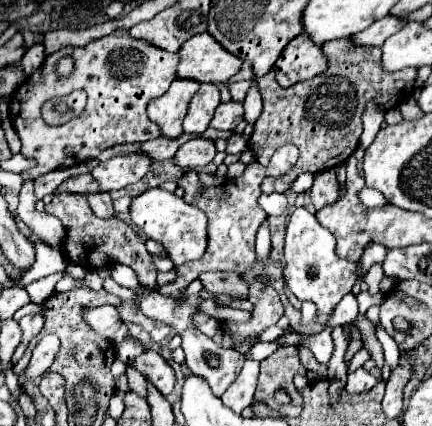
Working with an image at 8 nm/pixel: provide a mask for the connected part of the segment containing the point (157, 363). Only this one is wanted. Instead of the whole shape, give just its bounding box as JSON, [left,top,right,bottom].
[132,351,176,395]

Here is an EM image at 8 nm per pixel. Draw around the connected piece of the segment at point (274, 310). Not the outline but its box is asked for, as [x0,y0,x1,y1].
[224,279,284,353]

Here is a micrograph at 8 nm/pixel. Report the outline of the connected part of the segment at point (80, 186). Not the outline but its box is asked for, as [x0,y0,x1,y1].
[60,173,100,193]

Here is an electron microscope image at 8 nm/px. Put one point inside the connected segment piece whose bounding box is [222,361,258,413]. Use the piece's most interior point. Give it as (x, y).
(239, 395)

